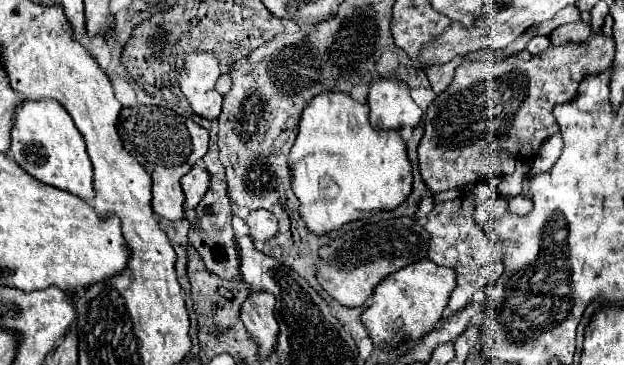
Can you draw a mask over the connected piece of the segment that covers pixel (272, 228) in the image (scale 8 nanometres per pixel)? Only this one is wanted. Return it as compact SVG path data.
M265 209L251 211L247 215L245 223L249 227L249 235L253 239L259 239L259 241L269 241L279 231L279 223L275 221L275 215L269 213L269 211L265 211Z

